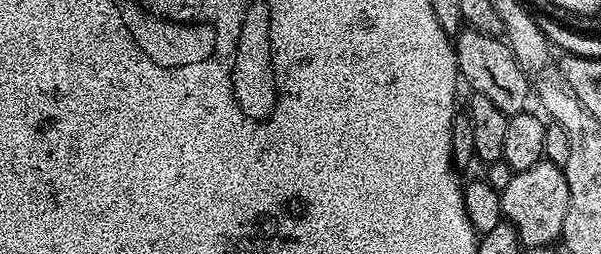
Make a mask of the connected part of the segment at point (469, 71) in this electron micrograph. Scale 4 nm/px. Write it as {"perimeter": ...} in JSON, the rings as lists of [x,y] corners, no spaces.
{"perimeter":[[[467,27],[459,31],[454,40],[458,76],[471,87],[474,94],[488,97],[505,115],[517,115],[526,108],[531,95],[528,74],[518,65],[508,42],[498,36],[487,36]]]}

